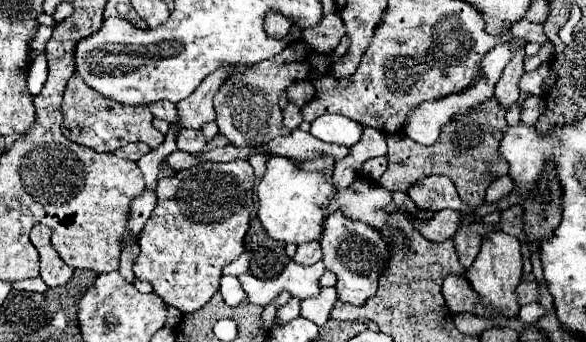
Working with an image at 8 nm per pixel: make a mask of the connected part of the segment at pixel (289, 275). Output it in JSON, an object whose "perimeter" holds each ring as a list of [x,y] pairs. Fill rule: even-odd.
{"perimeter":[[[319,260],[313,266],[301,266],[297,262],[289,262],[285,270],[271,280],[277,280],[277,284],[283,286],[285,292],[291,294],[295,300],[305,300],[305,298],[315,298],[321,292],[319,278],[325,272],[325,264]]]}

